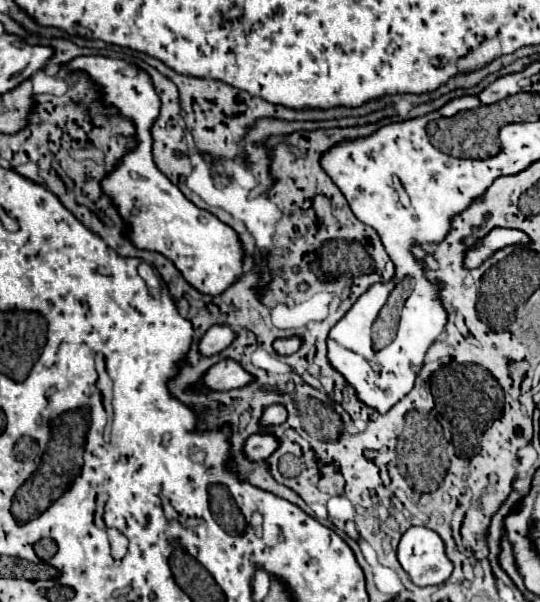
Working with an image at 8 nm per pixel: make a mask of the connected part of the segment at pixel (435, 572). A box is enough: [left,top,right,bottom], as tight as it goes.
[397,526,453,586]

